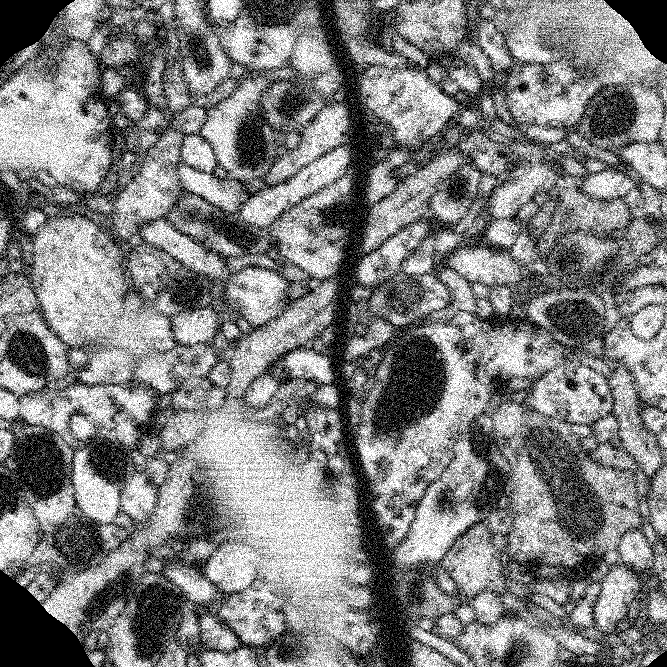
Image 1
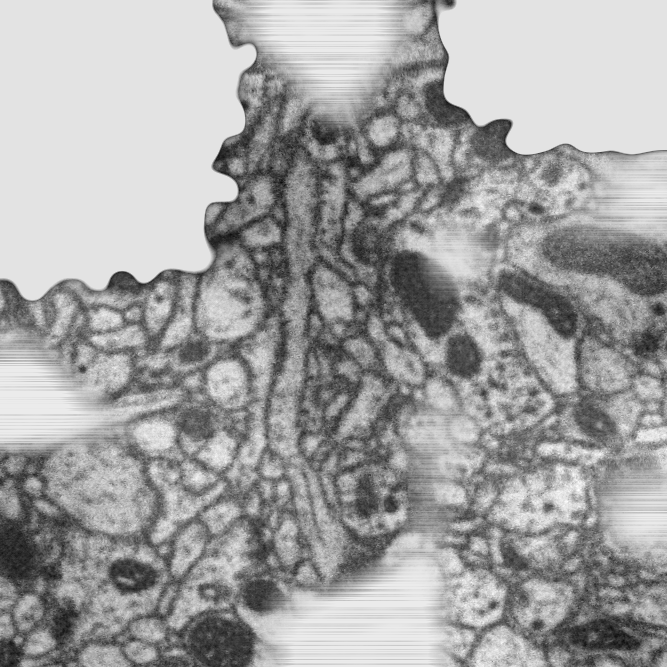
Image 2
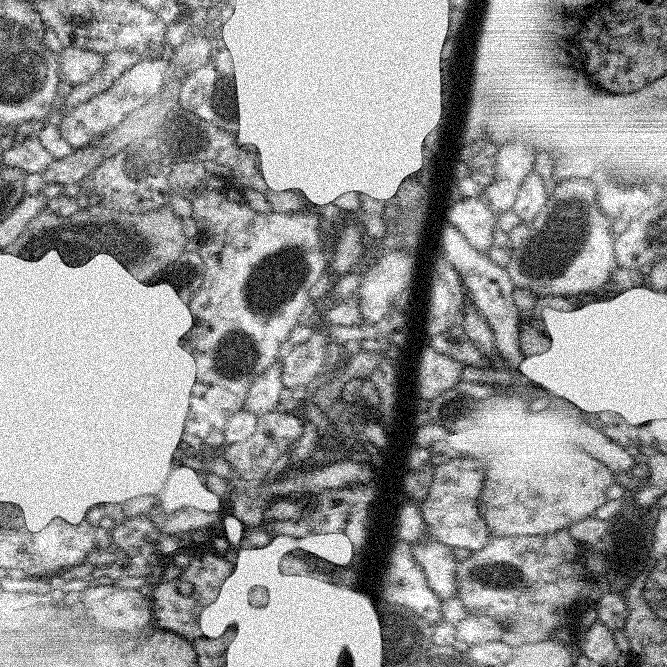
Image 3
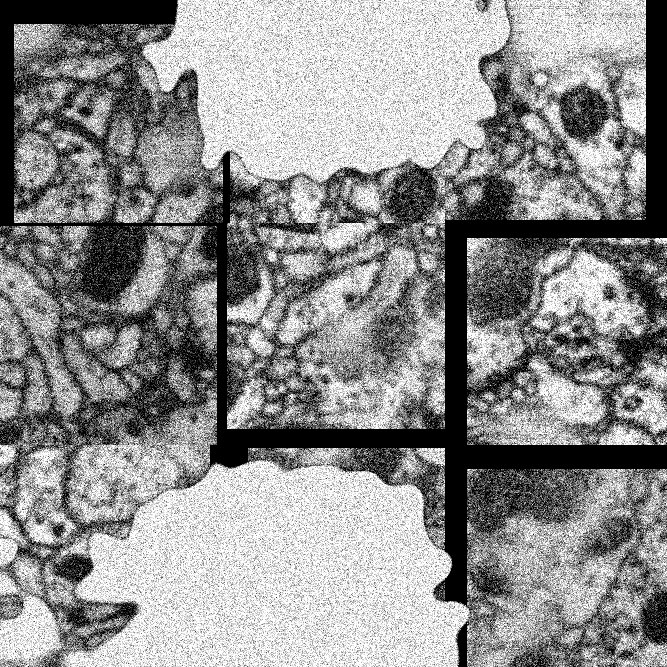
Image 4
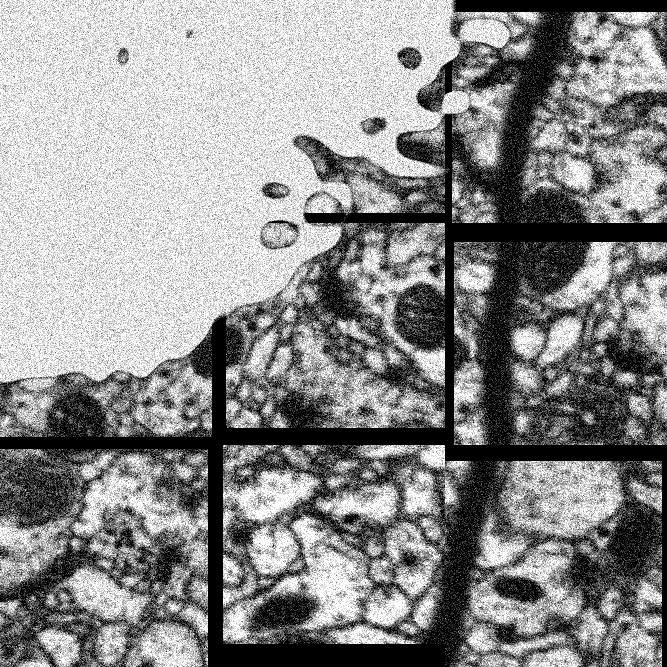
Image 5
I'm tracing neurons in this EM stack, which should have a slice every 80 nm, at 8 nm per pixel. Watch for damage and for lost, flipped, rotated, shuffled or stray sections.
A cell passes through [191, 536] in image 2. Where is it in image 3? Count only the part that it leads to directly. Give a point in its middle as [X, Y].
[437, 560]

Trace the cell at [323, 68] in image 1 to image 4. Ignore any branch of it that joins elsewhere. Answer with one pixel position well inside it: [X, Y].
[366, 198]

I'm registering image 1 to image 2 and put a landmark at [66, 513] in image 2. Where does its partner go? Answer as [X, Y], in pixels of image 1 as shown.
[28, 261]

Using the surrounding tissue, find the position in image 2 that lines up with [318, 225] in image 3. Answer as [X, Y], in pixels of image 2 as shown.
[379, 227]

